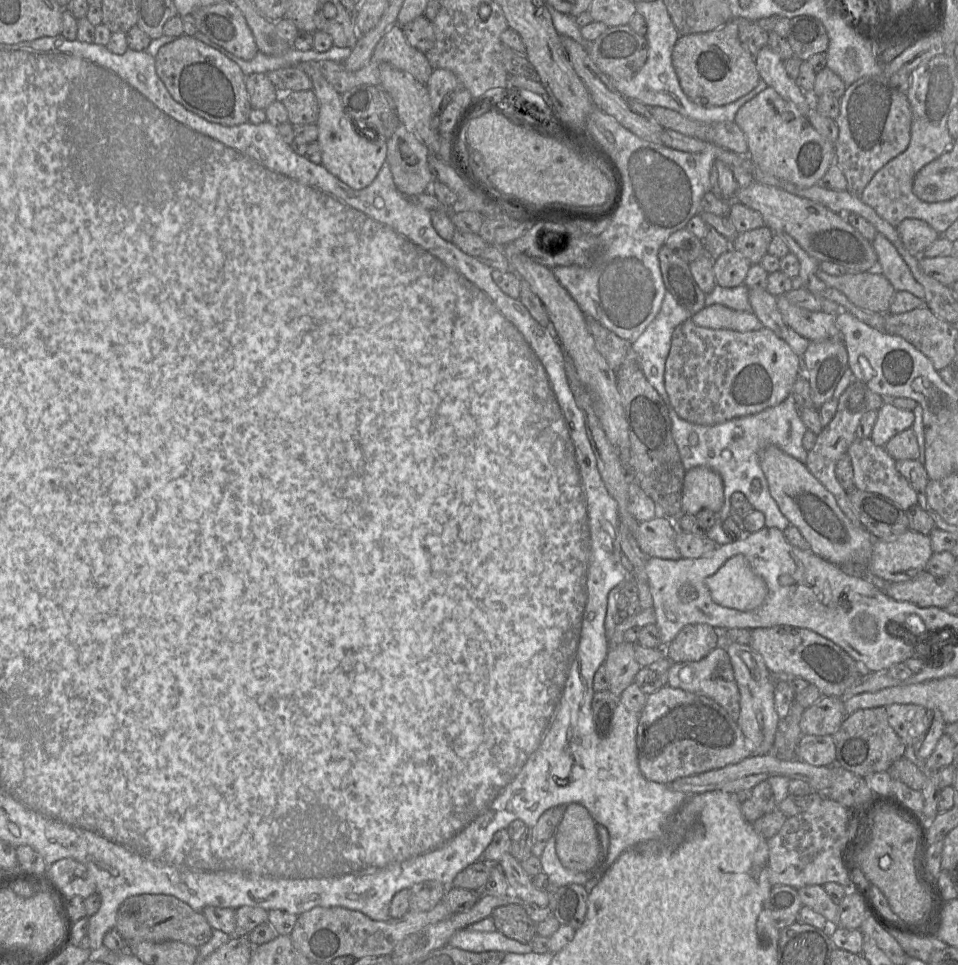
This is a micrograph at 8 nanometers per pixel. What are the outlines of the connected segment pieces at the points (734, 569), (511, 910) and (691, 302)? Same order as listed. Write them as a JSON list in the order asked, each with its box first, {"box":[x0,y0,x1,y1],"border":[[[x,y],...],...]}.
[{"box":[705,555,768,611],"border":[[[736,555],[716,573],[705,579],[712,600],[723,607],[740,611],[750,611],[758,608],[764,602],[768,589],[762,577],[755,574],[743,555]]]},{"box":[491,898,537,943],"border":[[[512,898],[493,910],[491,917],[498,932],[521,943],[529,943],[537,935],[537,923],[528,915],[523,902]]]},{"box":[658,246,706,314],"border":[[[667,246],[658,251],[659,267],[666,289],[691,314],[703,309],[706,294],[700,289],[689,269],[689,263],[676,256]]]}]

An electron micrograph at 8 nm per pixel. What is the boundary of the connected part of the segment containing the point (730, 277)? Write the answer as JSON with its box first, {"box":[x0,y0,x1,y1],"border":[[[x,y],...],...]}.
{"box":[713,247,752,287],"border":[[[732,247],[713,260],[716,284],[722,287],[737,287],[745,282],[752,264]]]}

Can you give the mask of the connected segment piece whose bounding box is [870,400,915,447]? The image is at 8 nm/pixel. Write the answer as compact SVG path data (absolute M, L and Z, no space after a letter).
M886 400L877 411L877 419L870 439L877 446L884 447L896 434L912 427L913 411L895 407L892 400Z

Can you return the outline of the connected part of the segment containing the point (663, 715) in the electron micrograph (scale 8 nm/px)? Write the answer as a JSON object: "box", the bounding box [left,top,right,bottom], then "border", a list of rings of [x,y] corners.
{"box":[636,685,752,784],"border":[[[668,685],[647,696],[636,737],[643,776],[661,784],[738,763],[752,755],[737,722],[713,699]]]}

